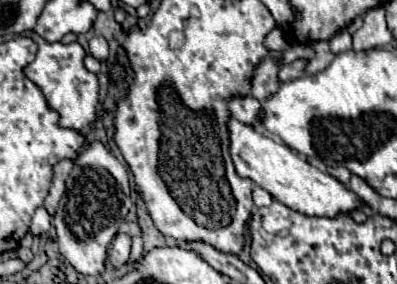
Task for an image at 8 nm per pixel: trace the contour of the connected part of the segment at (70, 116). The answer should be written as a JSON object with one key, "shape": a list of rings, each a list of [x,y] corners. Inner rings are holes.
{"shape":[[[33,30],[23,32],[23,36],[33,38],[39,46],[37,58],[31,64],[27,64],[23,68],[23,72],[31,82],[35,82],[43,90],[49,106],[55,112],[59,112],[59,126],[71,128],[71,130],[81,130],[81,128],[89,126],[97,116],[95,106],[99,100],[99,82],[97,82],[97,76],[93,72],[89,72],[83,64],[85,50],[81,48],[81,44],[79,42],[73,42],[69,46],[65,46],[61,42],[51,44]]]}

